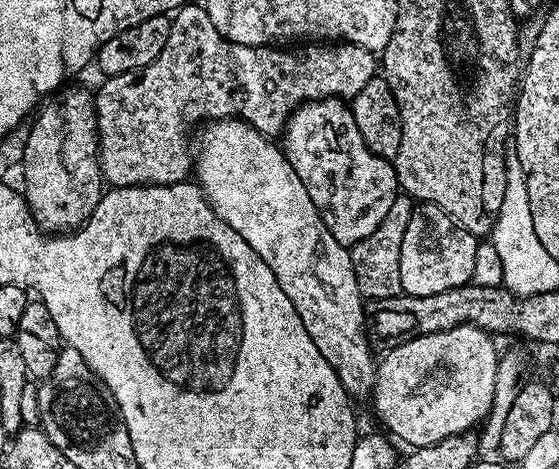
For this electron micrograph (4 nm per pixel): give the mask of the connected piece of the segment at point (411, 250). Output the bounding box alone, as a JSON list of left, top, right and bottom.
[402,203,477,297]

